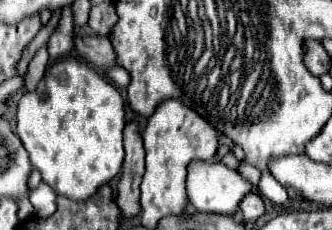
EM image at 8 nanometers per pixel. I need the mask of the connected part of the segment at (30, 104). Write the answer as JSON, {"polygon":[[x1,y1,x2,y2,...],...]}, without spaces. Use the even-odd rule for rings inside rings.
{"polygon":[[76,58,61,59,50,66,38,88,34,92,26,92,20,98,16,112,16,134,20,136,32,166,40,170,42,180,56,194,76,198,76,202,88,200,102,184,108,184,116,174,120,174,124,162,124,126,124,100,120,92,88,64]]}

